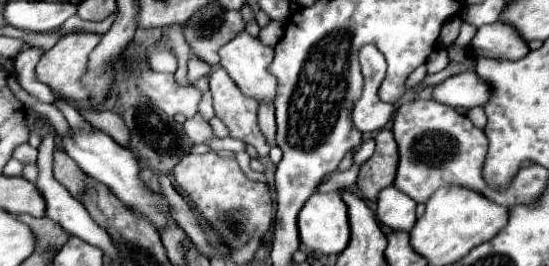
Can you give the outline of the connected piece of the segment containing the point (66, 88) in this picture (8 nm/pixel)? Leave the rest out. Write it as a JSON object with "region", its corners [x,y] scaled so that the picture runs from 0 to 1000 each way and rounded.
{"region":[[[135,124],[135,132],[120,132],[113,139],[95,184],[87,184],[77,222],[69,229],[66,252],[66,297],[80,320],[87,320],[95,335],[95,350],[102,350],[109,372],[117,380],[135,380],[135,387],[153,387],[160,372],[160,342],[146,320],[146,289],[157,267],[157,237],[160,237],[160,207],[164,192],[182,162],[182,132],[179,124]]]}

